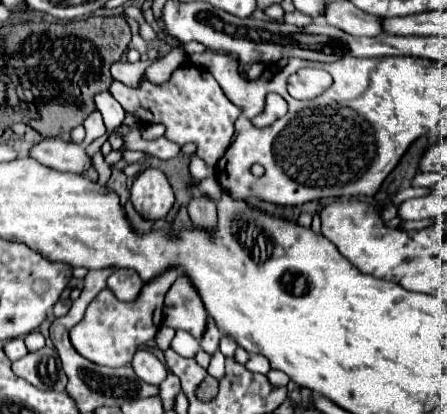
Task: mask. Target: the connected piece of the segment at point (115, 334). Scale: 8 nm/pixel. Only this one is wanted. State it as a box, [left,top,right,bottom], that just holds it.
[71,269,177,367]

